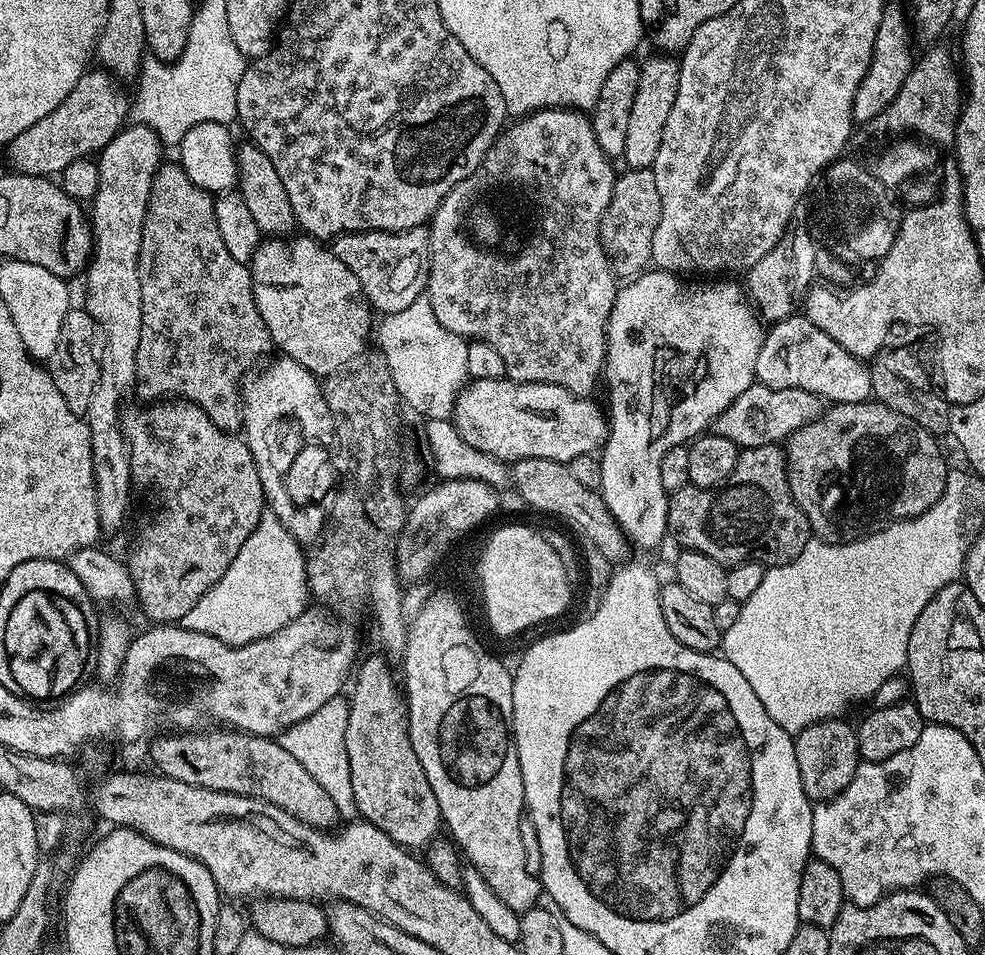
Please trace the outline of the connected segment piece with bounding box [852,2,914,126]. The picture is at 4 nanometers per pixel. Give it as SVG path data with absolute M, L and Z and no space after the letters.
M892 2L885 3L882 22L878 22L878 34L874 38L874 54L868 63L866 76L858 82L858 90L854 94L852 118L857 125L867 125L868 121L882 114L898 98L898 90L902 90L902 82L906 82L906 74L910 74L914 63L914 32L910 27L910 16L903 7Z

